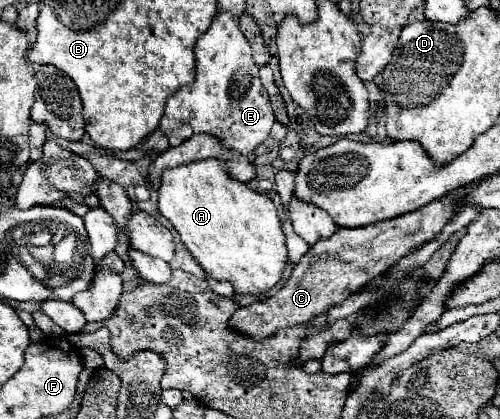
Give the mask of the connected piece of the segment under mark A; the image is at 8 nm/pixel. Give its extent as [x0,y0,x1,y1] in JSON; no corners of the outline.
[158,158,288,294]

